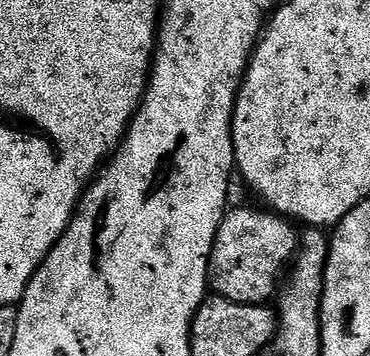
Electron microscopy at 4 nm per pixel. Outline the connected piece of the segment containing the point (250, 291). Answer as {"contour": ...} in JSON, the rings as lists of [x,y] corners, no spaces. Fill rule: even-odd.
{"contour":[[[230,208],[215,235],[215,244],[209,256],[212,292],[239,304],[264,305],[272,302],[279,289],[277,280],[281,277],[281,269],[288,270],[289,260],[292,257],[294,260],[299,253],[298,226],[276,211],[260,208]]]}

